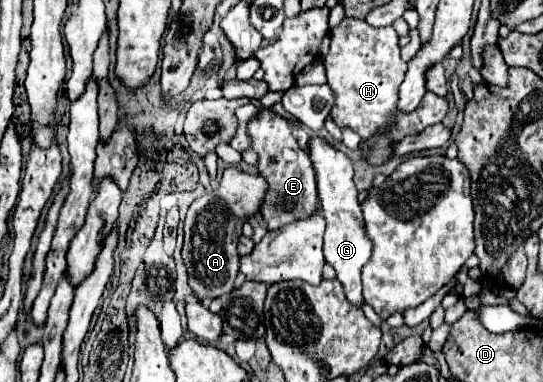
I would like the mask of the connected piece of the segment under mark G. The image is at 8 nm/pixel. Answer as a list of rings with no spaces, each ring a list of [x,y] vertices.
[[[310,138],[308,142],[308,154],[316,172],[316,184],[318,184],[318,198],[320,198],[320,210],[326,220],[326,234],[324,234],[324,256],[326,262],[336,270],[338,280],[344,286],[346,298],[354,302],[356,306],[362,306],[362,282],[360,282],[360,270],[370,258],[370,238],[366,238],[364,222],[362,222],[362,210],[358,204],[358,190],[354,186],[354,166],[352,160],[330,146],[324,138]]]

